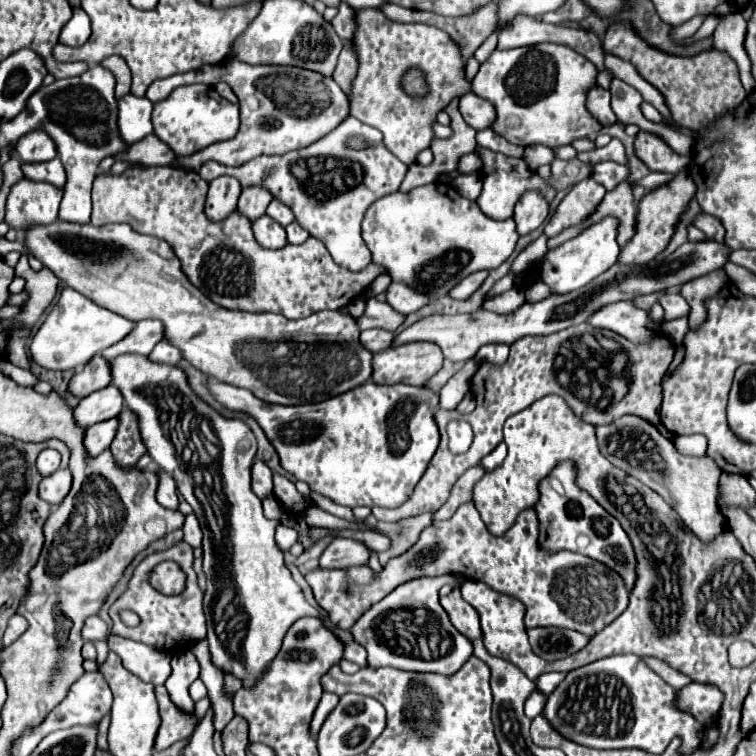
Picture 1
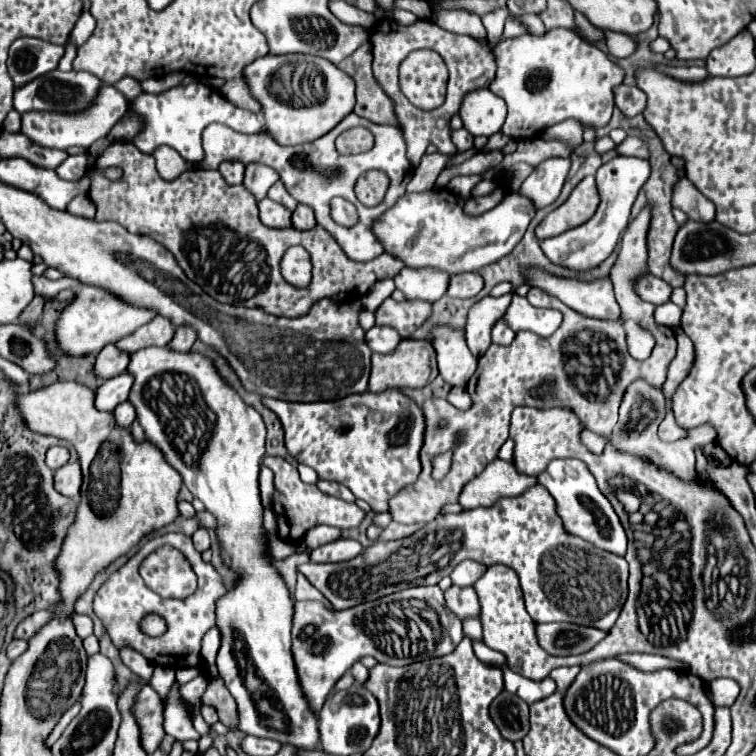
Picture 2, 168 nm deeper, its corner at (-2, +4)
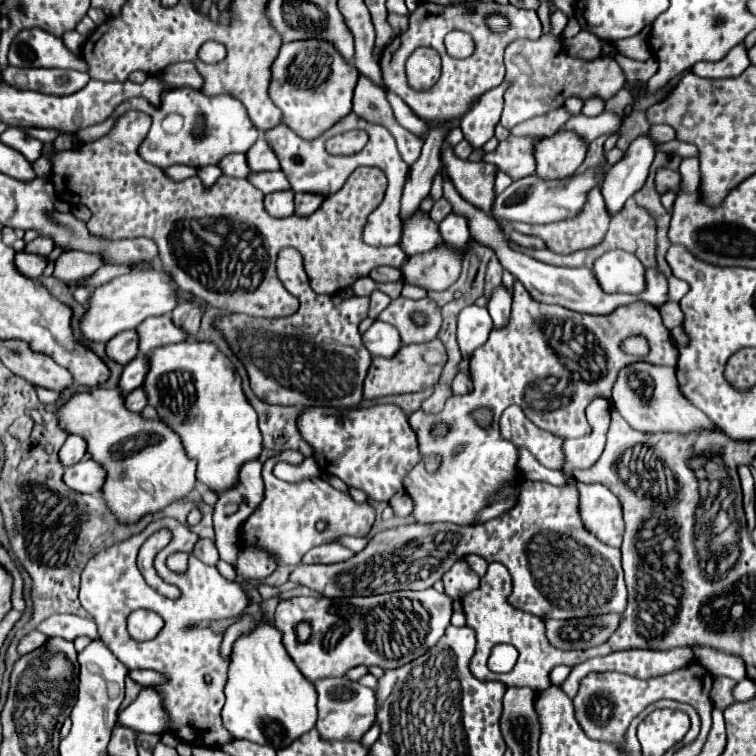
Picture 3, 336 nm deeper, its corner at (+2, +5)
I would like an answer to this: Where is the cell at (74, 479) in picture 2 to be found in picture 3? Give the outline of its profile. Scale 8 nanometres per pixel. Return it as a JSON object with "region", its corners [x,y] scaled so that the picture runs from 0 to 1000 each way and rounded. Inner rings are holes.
{"region":[[[110,607],[102,615],[89,618],[83,636],[102,652],[131,652],[136,647],[139,623],[123,607]]]}

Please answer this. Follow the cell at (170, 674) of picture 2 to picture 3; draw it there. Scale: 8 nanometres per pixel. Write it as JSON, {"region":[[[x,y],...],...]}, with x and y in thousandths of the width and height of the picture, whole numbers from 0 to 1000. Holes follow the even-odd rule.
{"region":[[[189,909],[184,922],[157,943],[155,959],[176,962],[181,970],[213,970],[221,962],[221,943],[213,935],[213,922],[202,909]]]}

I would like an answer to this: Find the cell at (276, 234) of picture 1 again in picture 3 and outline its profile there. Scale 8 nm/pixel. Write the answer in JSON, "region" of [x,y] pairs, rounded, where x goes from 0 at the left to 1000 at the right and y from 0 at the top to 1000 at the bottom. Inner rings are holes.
{"region":[[[364,253],[351,258],[351,276],[361,287],[382,287],[388,284],[388,253]]]}

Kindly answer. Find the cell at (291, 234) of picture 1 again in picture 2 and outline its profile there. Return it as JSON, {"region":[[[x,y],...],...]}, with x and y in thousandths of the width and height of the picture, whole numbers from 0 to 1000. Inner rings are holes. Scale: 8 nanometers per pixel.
{"region":[[[396,270],[393,272],[393,278],[388,280],[388,299],[393,302],[393,304],[409,304],[409,302],[414,302],[417,299],[417,286],[414,286],[414,278],[409,275],[409,272],[401,272],[401,270]]]}

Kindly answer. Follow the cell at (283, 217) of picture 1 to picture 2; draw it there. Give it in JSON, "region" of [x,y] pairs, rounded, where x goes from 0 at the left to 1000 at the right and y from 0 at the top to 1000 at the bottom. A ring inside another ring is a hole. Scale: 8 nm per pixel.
{"region":[[[366,241],[364,246],[358,246],[358,251],[356,251],[356,262],[358,262],[361,267],[366,267],[366,270],[374,270],[374,272],[382,275],[385,280],[393,275],[390,262],[377,251],[377,246],[374,246],[372,241]]]}

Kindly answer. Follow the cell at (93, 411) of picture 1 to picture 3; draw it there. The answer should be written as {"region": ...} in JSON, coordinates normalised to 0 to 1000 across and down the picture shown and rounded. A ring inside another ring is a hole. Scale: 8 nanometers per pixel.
{"region":[[[181,470],[165,488],[163,488],[163,496],[160,496],[160,515],[163,517],[176,517],[181,512],[189,509],[189,501],[194,496],[194,470]]]}

